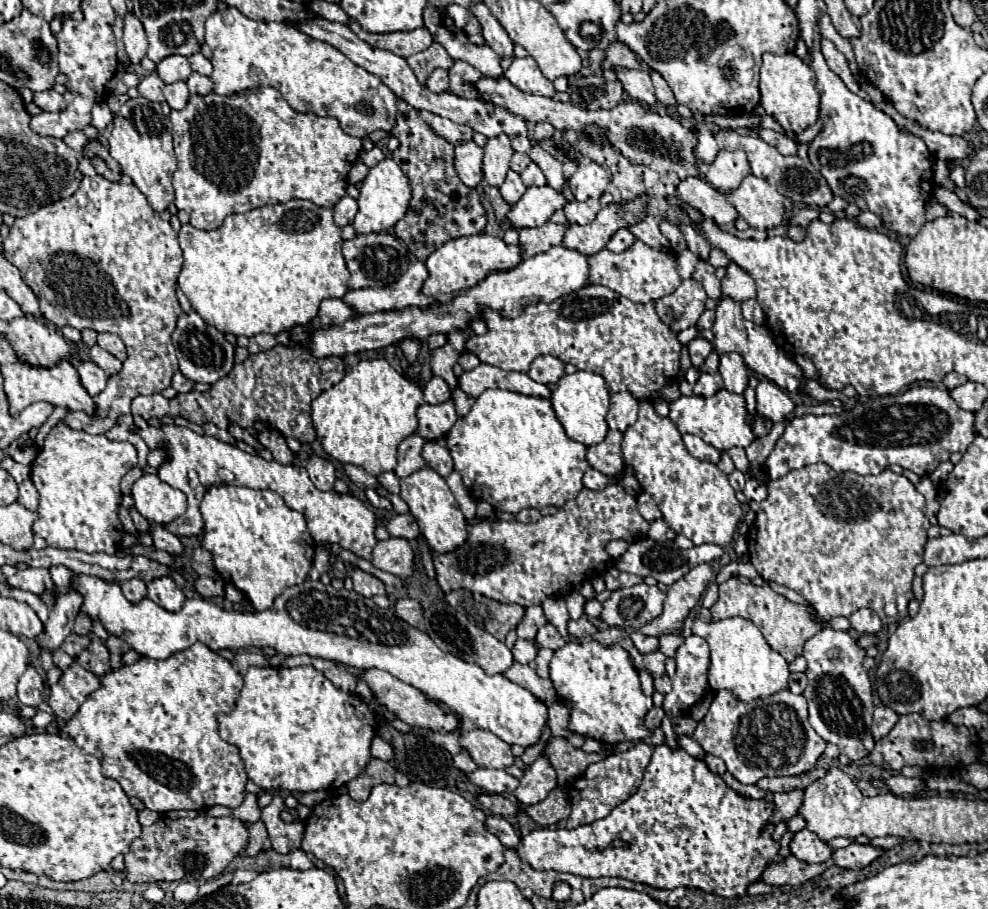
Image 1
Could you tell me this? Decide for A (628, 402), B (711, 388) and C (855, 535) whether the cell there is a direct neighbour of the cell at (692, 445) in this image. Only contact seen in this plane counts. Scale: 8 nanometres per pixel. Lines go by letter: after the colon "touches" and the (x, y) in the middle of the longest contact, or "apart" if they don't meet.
A: apart
B: apart
C: apart

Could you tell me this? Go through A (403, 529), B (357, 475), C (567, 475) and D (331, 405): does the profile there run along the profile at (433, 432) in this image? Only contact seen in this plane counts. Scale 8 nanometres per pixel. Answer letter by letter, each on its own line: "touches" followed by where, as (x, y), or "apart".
A: apart
B: apart
C: touches (451, 426)
D: touches (417, 416)

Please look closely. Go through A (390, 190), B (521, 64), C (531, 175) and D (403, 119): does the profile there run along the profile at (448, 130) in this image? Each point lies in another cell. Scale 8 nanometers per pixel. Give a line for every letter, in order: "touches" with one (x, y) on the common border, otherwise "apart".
A: apart
B: apart
C: apart
D: touches (433, 130)

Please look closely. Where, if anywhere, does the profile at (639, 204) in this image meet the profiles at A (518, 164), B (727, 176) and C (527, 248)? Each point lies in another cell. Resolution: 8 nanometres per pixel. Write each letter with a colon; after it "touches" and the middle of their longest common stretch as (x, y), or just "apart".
A: apart
B: apart
C: touches (563, 235)

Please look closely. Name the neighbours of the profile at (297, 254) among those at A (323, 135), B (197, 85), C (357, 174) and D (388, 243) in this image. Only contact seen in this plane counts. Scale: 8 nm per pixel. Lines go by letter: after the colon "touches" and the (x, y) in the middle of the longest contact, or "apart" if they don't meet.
A: touches (260, 207)
B: apart
C: apart
D: touches (345, 264)

